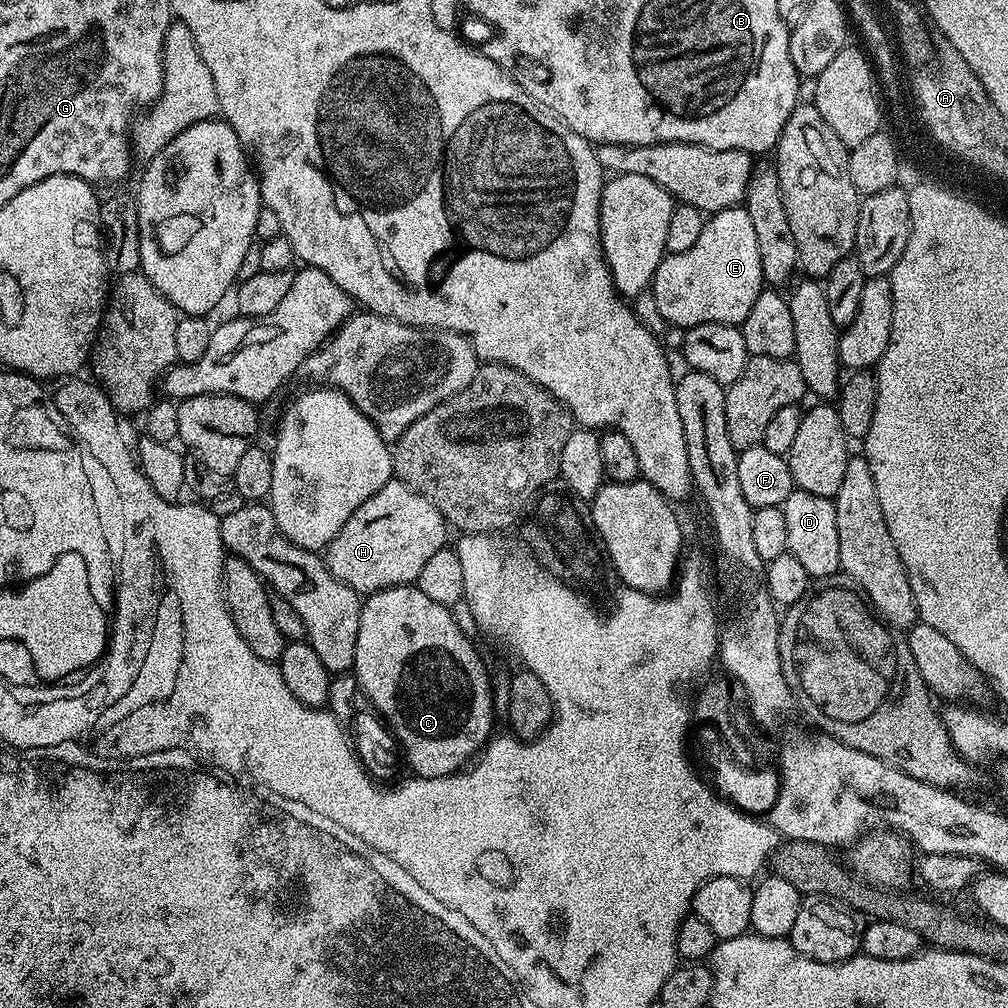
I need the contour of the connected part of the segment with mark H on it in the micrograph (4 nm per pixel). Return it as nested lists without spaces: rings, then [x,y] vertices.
[[[393,478],[373,496],[366,498],[362,506],[353,510],[350,518],[346,518],[342,530],[338,530],[336,537],[328,544],[326,563],[336,579],[350,586],[357,594],[381,592],[383,588],[397,588],[400,584],[411,585],[419,581],[422,566],[426,566],[426,562],[430,562],[430,558],[434,558],[434,554],[445,547],[444,528],[446,529],[444,516],[425,496]]]

